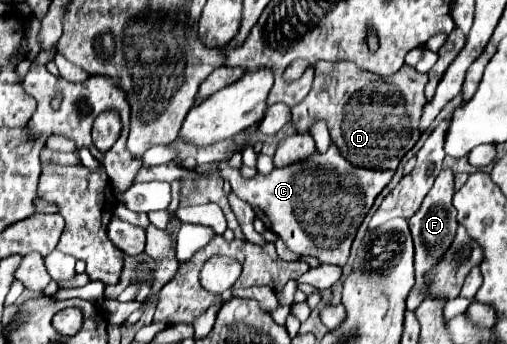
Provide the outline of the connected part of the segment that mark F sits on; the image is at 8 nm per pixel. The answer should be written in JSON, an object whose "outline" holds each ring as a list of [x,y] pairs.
{"outline":[[[445,169],[437,175],[435,185],[431,187],[431,191],[427,193],[427,197],[423,199],[423,205],[419,207],[419,211],[409,219],[409,227],[411,227],[411,235],[415,241],[415,287],[411,289],[409,297],[407,297],[407,309],[415,311],[417,305],[425,299],[427,289],[425,289],[425,281],[423,275],[437,263],[437,259],[449,249],[449,243],[455,237],[455,229],[457,229],[457,211],[453,207],[453,193],[455,193],[455,175],[451,169]]]}

